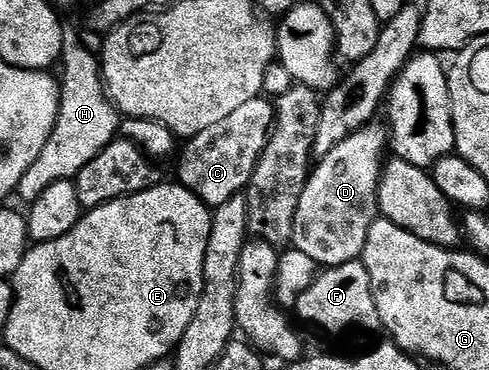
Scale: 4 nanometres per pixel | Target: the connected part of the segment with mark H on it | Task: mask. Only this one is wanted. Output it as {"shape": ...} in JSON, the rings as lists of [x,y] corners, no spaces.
{"shape":[[[71,29],[63,33],[63,53],[61,68],[63,79],[59,83],[59,116],[55,122],[49,141],[45,141],[45,149],[41,149],[41,157],[29,165],[29,173],[21,177],[18,198],[23,198],[27,205],[37,201],[41,193],[54,182],[74,180],[76,173],[85,169],[101,149],[105,149],[120,134],[121,116],[115,110],[115,104],[107,98],[103,85],[101,59],[79,40],[79,35]]]}

